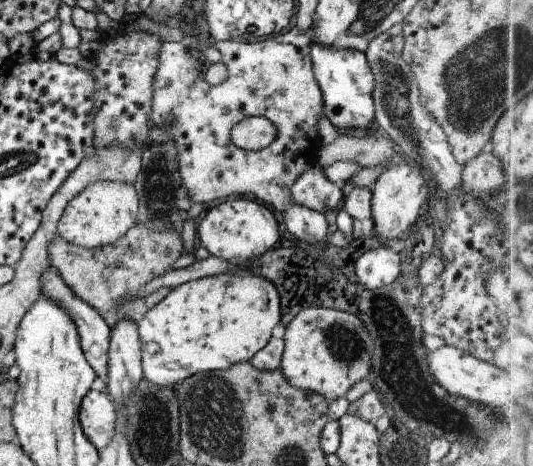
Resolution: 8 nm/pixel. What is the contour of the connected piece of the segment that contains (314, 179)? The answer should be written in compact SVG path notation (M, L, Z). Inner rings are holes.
M316 163L306 167L290 187L291 201L318 213L338 210L346 189L334 185Z

